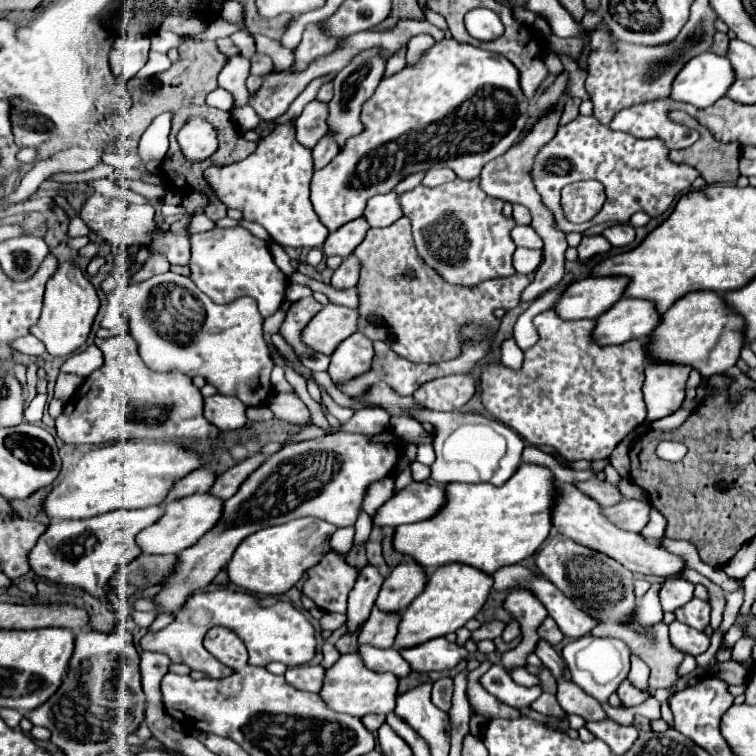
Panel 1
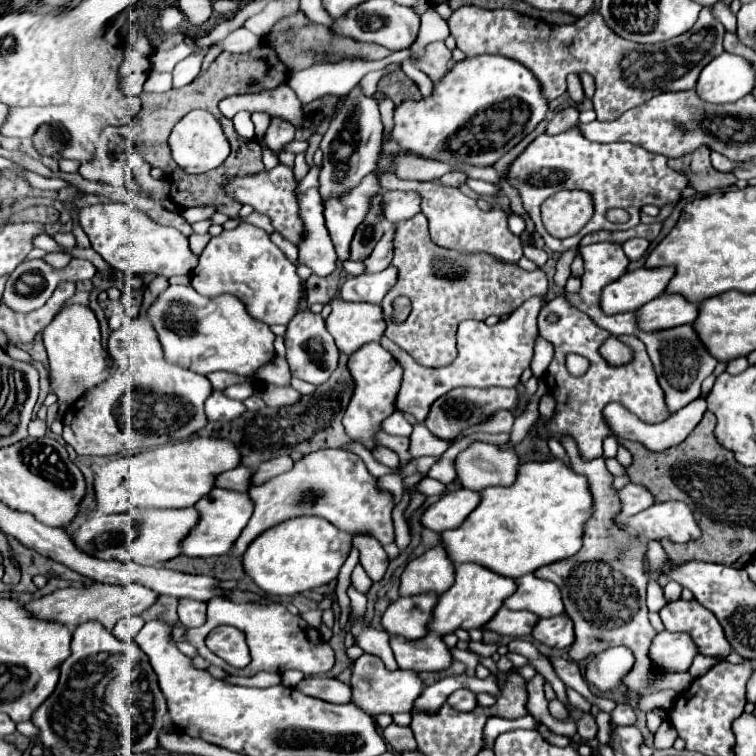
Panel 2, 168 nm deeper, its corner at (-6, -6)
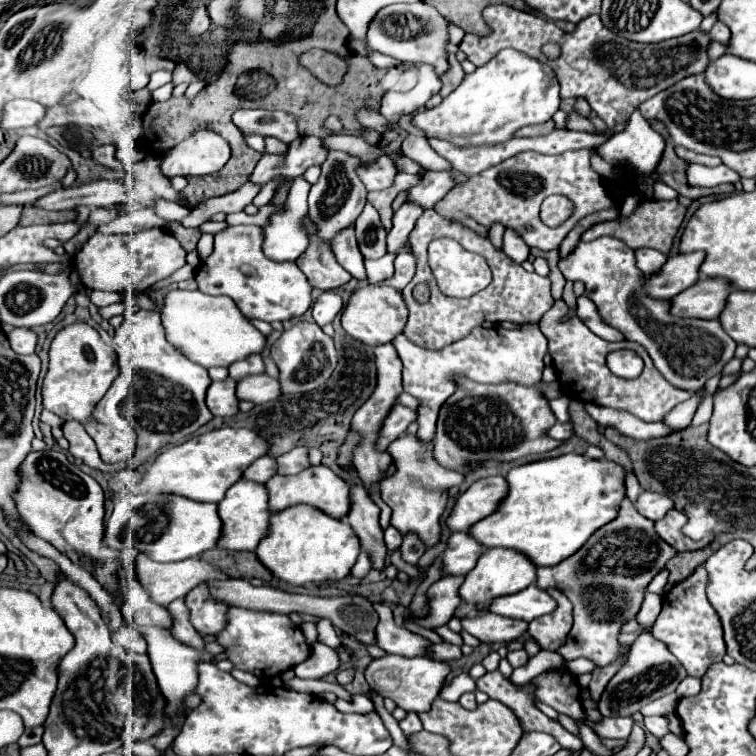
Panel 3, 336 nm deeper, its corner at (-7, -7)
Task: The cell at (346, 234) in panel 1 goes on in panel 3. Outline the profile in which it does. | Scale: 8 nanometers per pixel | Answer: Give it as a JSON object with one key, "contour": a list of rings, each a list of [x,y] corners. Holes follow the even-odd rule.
{"contour":[[[371,204],[365,206],[363,214],[355,222],[355,234],[359,250],[367,260],[377,260],[387,254],[387,232],[379,220],[377,210]]]}

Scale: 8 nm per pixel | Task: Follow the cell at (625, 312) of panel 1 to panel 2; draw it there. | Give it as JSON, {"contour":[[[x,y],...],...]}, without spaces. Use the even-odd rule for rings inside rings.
{"contour":[[[658,295],[650,303],[642,305],[636,311],[638,329],[652,333],[652,331],[664,331],[678,325],[692,323],[698,315],[698,305],[686,303],[682,295]]]}

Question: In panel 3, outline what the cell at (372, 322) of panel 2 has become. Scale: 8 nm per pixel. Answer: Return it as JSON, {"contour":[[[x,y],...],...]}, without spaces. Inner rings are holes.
{"contour":[[[367,284],[367,286],[355,290],[355,294],[351,296],[347,308],[341,314],[341,324],[349,336],[355,336],[357,340],[363,340],[365,344],[379,346],[379,344],[387,344],[395,336],[403,334],[407,316],[409,316],[409,310],[407,310],[401,290],[397,290],[393,286],[385,286],[385,284],[381,284],[381,286]]]}

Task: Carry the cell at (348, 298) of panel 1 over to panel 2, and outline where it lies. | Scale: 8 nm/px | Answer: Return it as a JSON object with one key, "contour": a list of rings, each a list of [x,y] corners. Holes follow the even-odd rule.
{"contour":[[[388,267],[388,269],[374,273],[374,275],[358,275],[356,279],[348,279],[340,287],[338,299],[380,305],[386,291],[394,285],[394,279],[396,279],[394,267]]]}

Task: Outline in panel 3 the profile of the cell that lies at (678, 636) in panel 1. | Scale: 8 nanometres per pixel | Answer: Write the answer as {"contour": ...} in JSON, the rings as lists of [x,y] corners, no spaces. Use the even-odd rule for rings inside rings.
{"contour":[[[651,634],[639,636],[639,640],[631,646],[631,652],[627,654],[627,660],[619,668],[619,672],[609,680],[605,692],[601,694],[599,700],[599,712],[607,718],[617,718],[617,716],[631,716],[639,712],[645,704],[675,692],[679,682],[687,676],[683,672],[683,666],[675,662],[675,656],[667,652],[665,644],[659,644]]]}

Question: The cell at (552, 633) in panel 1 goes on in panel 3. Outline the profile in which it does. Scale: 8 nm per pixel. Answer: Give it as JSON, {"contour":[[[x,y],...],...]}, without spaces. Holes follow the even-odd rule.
{"contour":[[[547,588],[547,594],[551,598],[555,598],[557,608],[551,614],[535,618],[529,624],[529,636],[535,638],[543,650],[557,650],[559,644],[563,644],[563,640],[567,638],[567,634],[571,630],[573,606],[571,606],[569,598],[555,588]]]}

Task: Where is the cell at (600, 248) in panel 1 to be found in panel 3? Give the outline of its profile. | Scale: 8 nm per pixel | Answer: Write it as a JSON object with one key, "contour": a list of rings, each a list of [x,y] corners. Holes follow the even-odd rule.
{"contour":[[[601,236],[593,242],[579,240],[575,250],[561,258],[557,266],[565,278],[581,280],[587,286],[587,298],[593,300],[603,320],[621,330],[627,340],[639,342],[663,378],[677,388],[697,392],[733,358],[737,344],[727,336],[719,320],[673,316],[669,312],[671,300],[657,300],[647,294],[645,276],[635,264],[635,252],[623,240],[611,236]]]}

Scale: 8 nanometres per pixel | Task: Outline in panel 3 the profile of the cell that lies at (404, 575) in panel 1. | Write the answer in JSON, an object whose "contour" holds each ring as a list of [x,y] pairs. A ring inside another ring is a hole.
{"contour":[[[453,532],[449,538],[449,546],[443,558],[445,574],[469,574],[475,568],[479,556],[485,552],[485,546],[479,544],[469,532]]]}

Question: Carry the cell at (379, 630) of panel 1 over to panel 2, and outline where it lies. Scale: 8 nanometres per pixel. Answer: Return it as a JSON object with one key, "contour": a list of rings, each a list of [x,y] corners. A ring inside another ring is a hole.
{"contour":[[[416,595],[390,603],[382,615],[382,629],[388,635],[400,635],[406,641],[414,641],[426,635],[426,619],[430,619],[430,607],[434,607],[438,595]]]}

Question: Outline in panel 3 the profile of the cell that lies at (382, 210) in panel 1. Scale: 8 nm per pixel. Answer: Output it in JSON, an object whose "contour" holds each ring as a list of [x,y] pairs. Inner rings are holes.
{"contour":[[[425,172],[421,184],[409,190],[409,200],[423,204],[423,208],[433,208],[453,186],[457,184],[453,172]]]}

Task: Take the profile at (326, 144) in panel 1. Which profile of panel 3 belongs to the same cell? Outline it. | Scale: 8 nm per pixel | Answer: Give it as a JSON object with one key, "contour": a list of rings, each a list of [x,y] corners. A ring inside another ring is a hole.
{"contour":[[[309,232],[311,244],[303,256],[297,258],[297,266],[307,276],[309,284],[319,290],[335,290],[343,284],[347,284],[353,276],[341,268],[341,264],[335,260],[333,252],[329,250],[323,240],[319,240],[313,232]]]}

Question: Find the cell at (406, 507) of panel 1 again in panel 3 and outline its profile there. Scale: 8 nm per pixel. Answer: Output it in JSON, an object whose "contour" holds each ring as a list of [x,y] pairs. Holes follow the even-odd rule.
{"contour":[[[489,476],[477,480],[459,496],[451,516],[447,518],[447,526],[453,532],[457,530],[467,532],[467,528],[471,528],[475,522],[495,512],[505,496],[507,496],[507,480],[503,476]]]}

